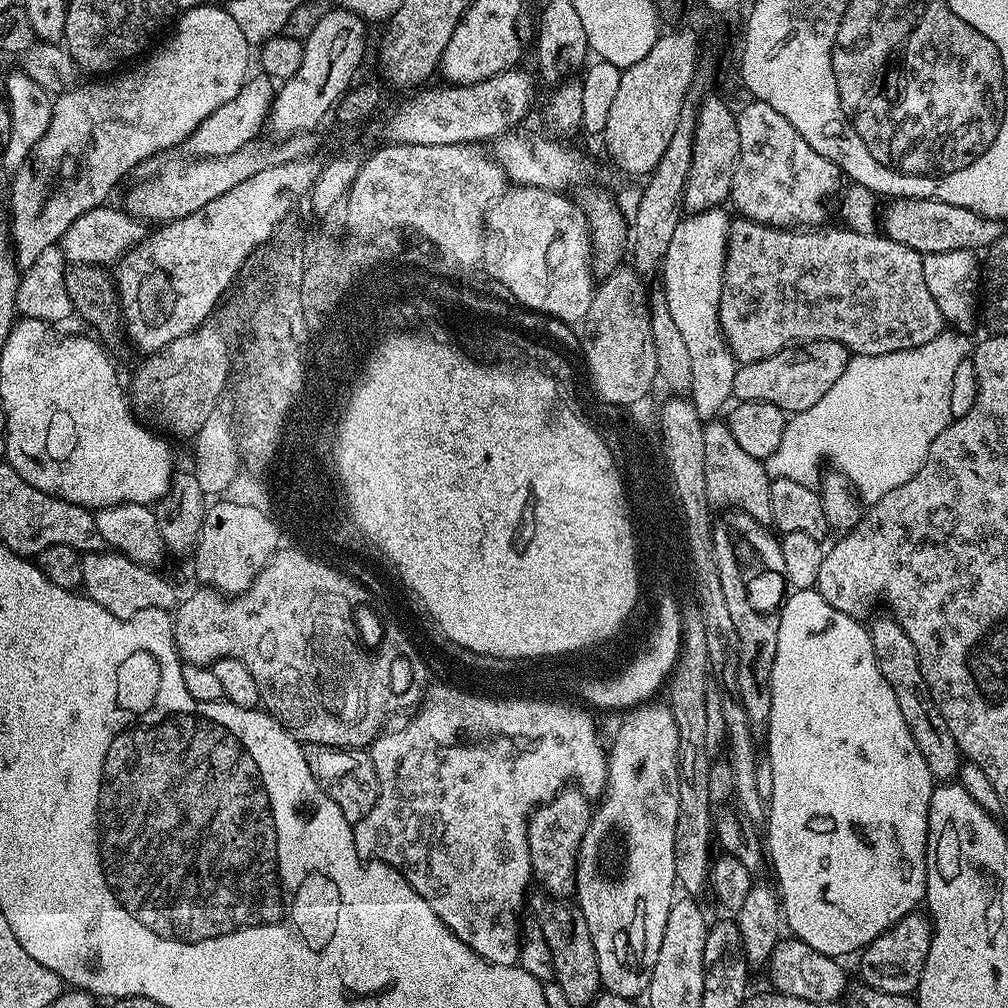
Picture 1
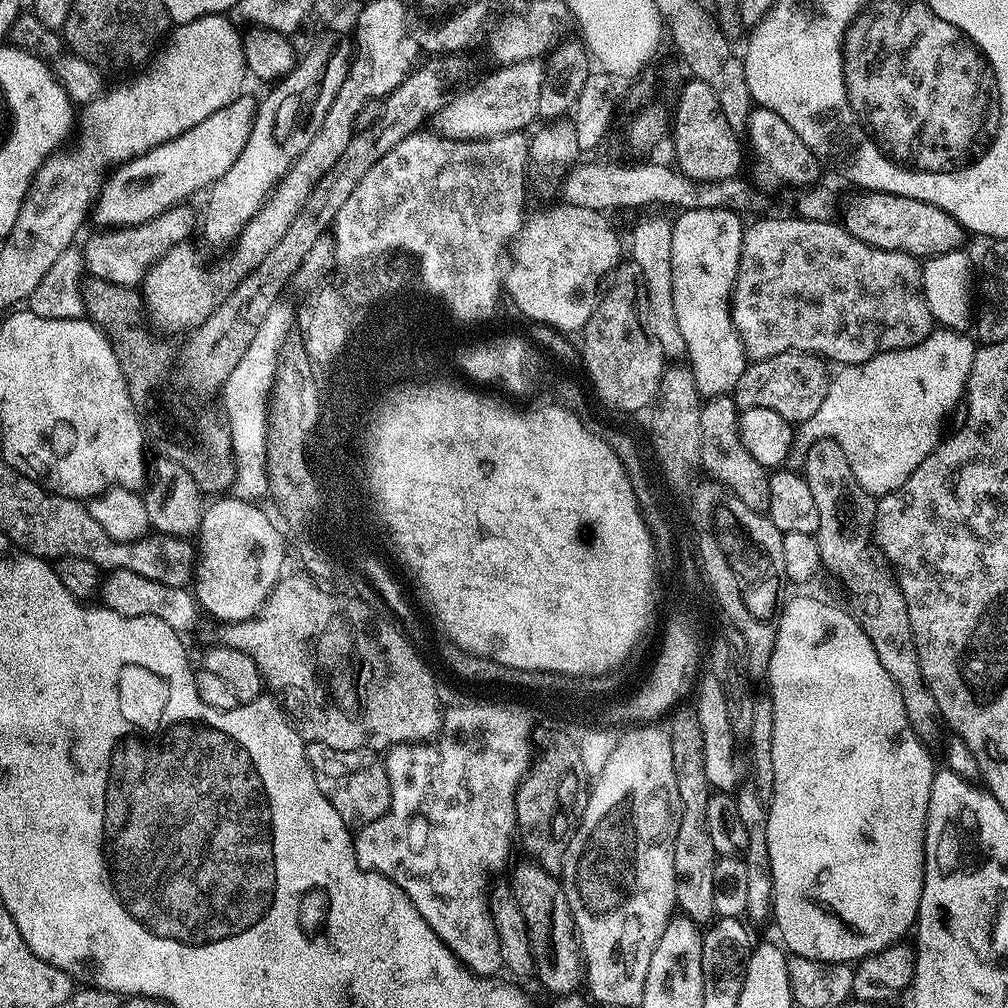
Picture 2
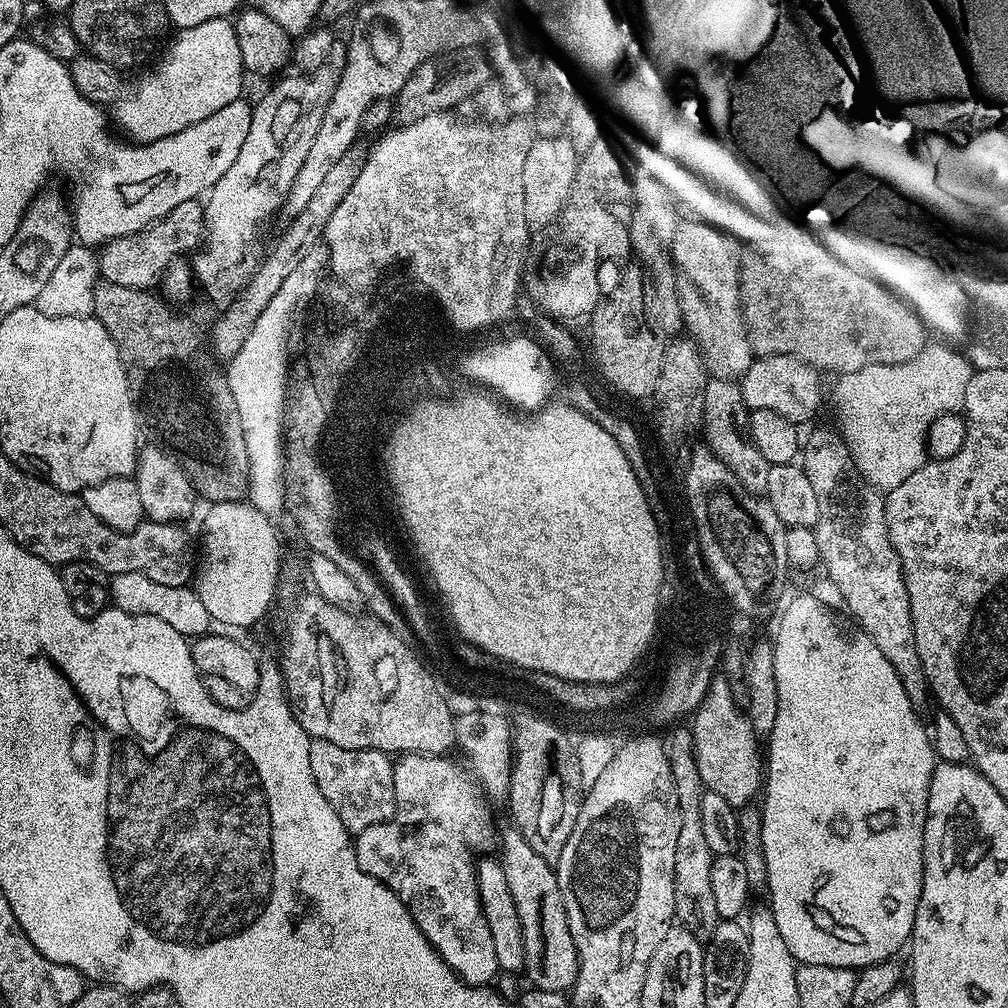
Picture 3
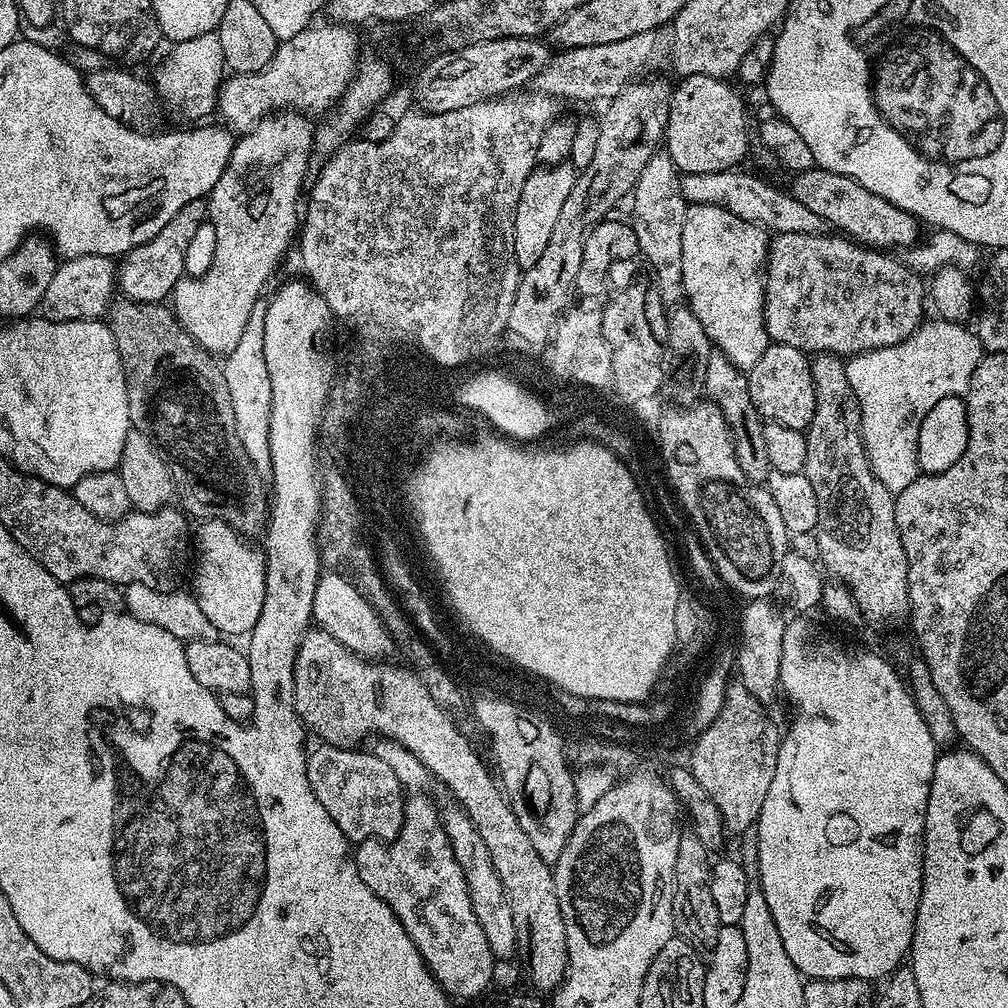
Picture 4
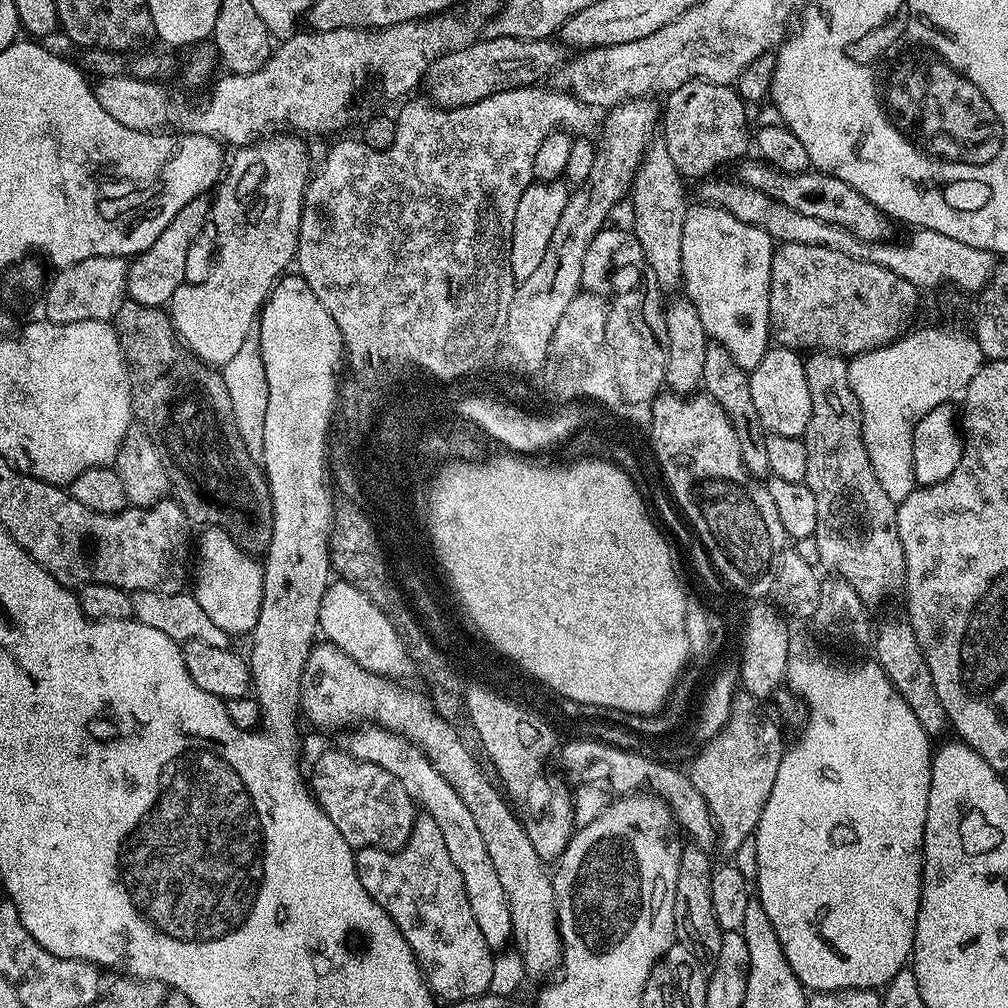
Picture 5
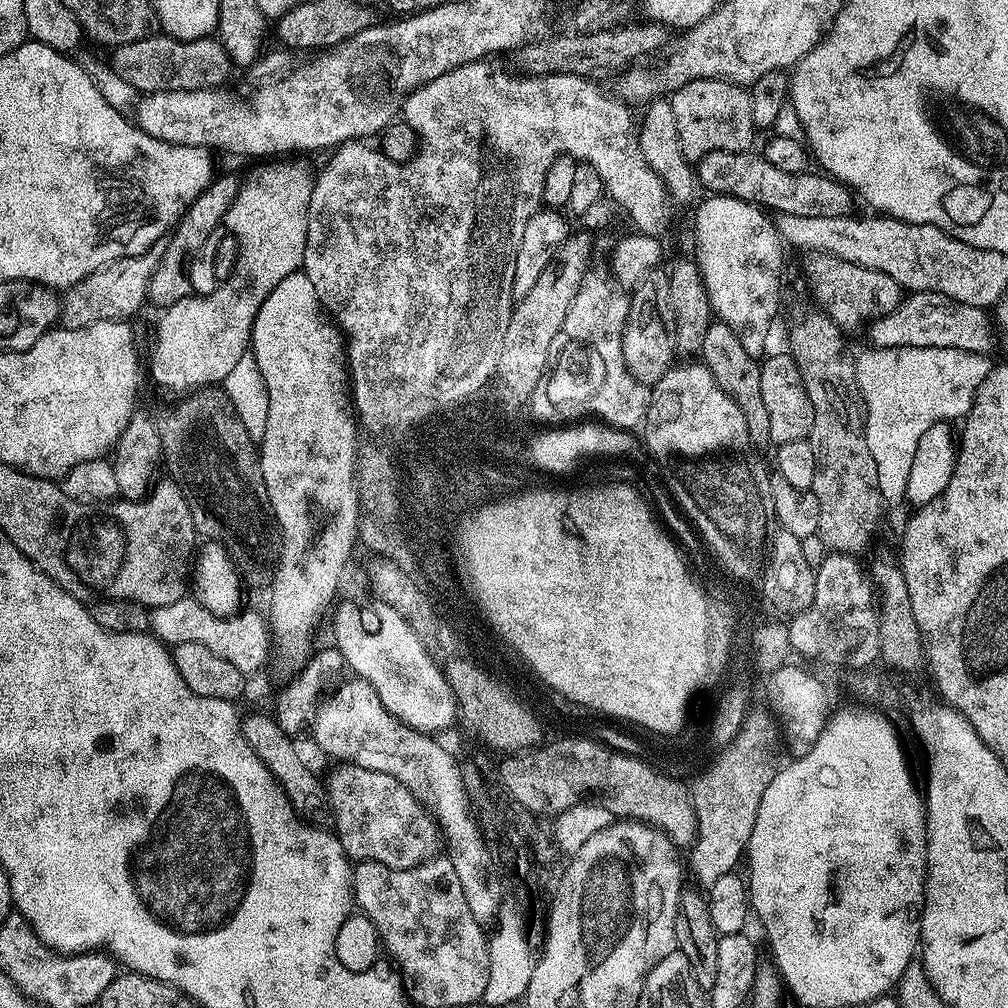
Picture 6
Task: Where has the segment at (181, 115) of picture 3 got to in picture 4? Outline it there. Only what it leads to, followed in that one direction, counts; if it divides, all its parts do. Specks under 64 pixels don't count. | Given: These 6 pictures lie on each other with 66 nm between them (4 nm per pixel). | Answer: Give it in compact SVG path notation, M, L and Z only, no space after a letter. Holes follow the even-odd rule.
M207 32L198 38L177 40L171 45L168 57L156 72L154 87L161 101L181 108L188 116L208 116L217 111L220 85L226 79L226 65L222 42L216 32Z

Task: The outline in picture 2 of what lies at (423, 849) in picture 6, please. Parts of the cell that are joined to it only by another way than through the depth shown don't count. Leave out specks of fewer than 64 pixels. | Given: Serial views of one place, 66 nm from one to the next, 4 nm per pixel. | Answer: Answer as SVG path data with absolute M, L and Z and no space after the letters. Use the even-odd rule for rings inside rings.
M308 744L308 761L314 770L314 782L318 782L318 790L338 810L338 818L346 822L349 829L359 830L364 828L370 822L382 818L382 814L388 812L390 806L390 778L386 778L384 761L375 752L368 751L367 748L362 750L334 750L330 746L321 744Z

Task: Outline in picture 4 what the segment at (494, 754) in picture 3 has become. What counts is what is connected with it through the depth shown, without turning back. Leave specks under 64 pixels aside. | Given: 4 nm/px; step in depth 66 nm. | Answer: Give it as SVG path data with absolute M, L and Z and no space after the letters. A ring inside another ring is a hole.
M424 794L407 797L404 829L395 840L391 843L364 840L355 845L356 869L362 882L366 882L366 886L370 886L370 890L374 890L374 894L378 894L378 898L382 898L382 902L386 902L386 906L394 910L406 934L410 934L414 946L418 946L426 966L440 984L440 989L457 1001L472 1000L475 996L482 995L487 988L493 987L492 975L497 959L490 950L490 942L486 942L486 934L482 934L482 926L474 914L474 906L470 906L470 890L466 890L462 866L458 866L454 850L446 838L446 830L440 825L437 805L432 805L426 797L420 795Z

